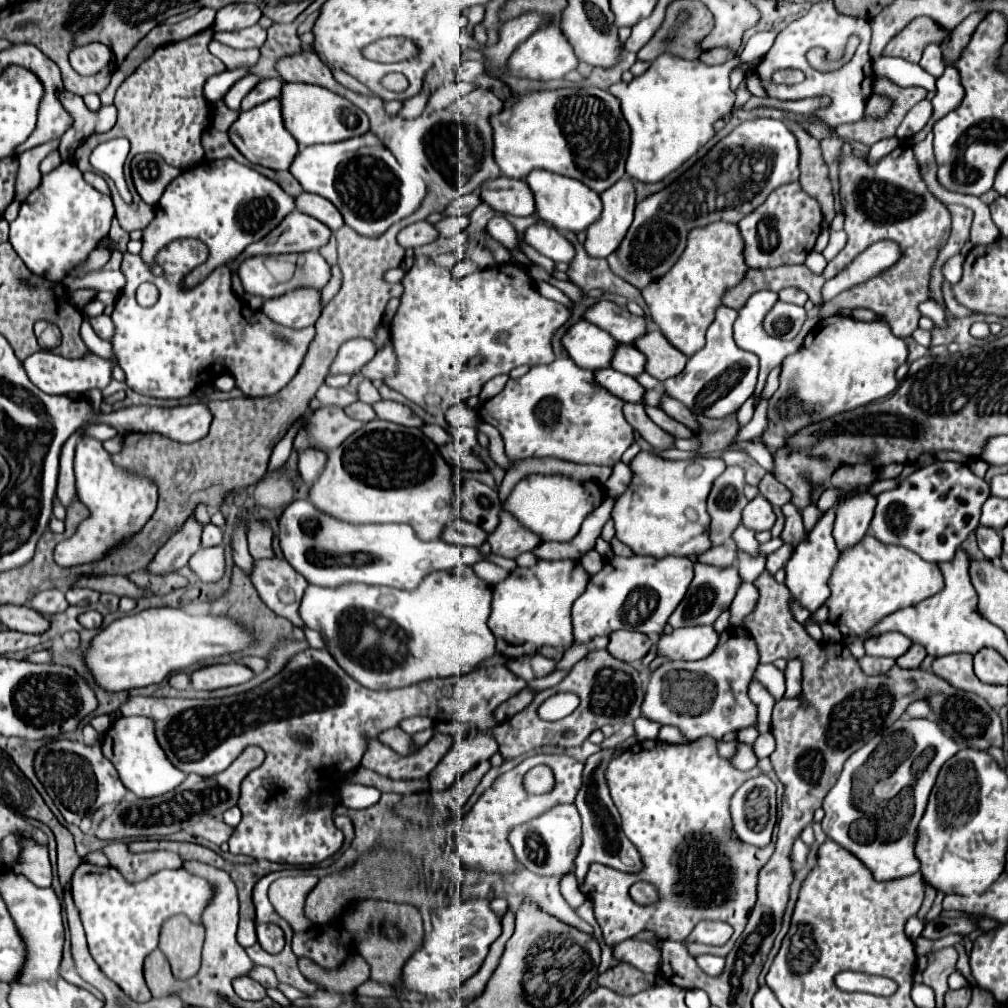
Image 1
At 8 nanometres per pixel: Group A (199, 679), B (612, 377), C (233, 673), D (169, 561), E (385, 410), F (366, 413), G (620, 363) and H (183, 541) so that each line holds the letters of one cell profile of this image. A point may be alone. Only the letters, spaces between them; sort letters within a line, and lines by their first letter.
A C
B
D H
E
F
G

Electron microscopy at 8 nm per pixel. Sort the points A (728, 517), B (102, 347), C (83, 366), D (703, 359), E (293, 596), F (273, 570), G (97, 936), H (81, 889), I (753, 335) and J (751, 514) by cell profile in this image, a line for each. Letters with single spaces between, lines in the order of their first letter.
A
B
C
D
E F
G H
I
J

